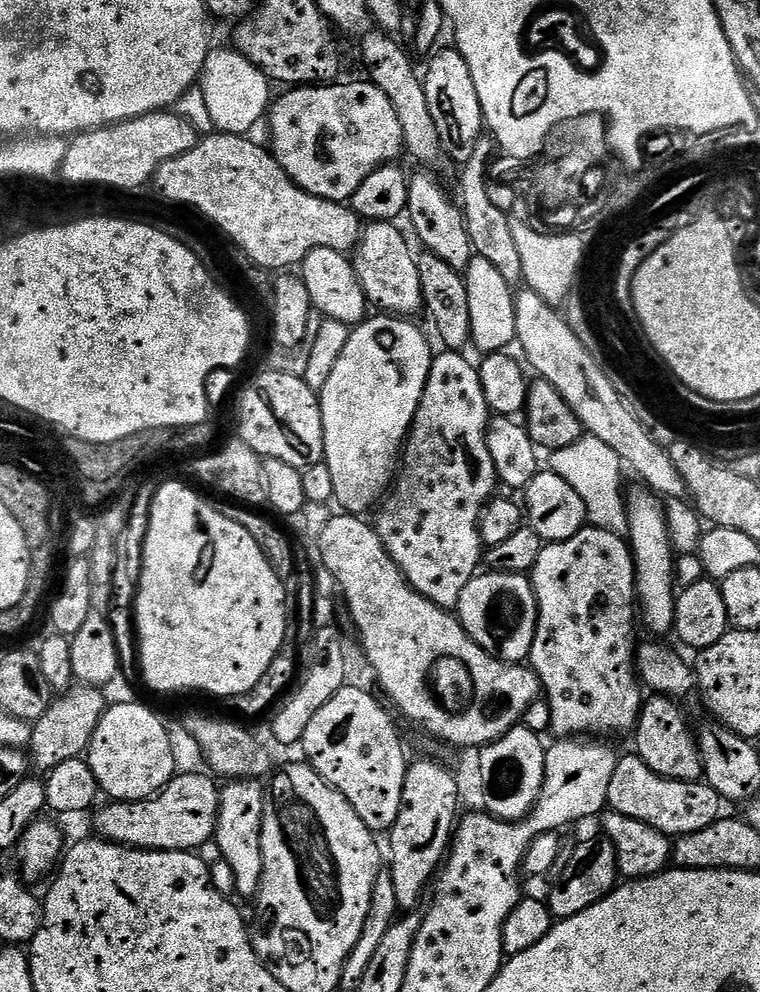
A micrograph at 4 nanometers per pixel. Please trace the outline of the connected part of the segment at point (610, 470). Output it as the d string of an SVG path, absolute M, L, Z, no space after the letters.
M585 434L578 442L574 442L574 446L551 453L550 460L550 470L558 474L558 478L566 478L566 482L574 486L578 498L582 498L582 506L586 506L588 515L587 523L591 527L613 532L615 536L627 533L626 491L620 481L622 461L610 446L606 446L599 438Z

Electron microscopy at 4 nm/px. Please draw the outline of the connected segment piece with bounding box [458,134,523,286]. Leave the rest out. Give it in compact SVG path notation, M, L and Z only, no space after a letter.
M488 134L481 136L474 148L474 153L462 166L458 198L461 211L464 213L467 233L470 234L473 253L490 261L508 285L516 286L523 281L522 260L519 257L518 246L515 245L514 234L510 231L511 217L506 212L499 210L498 206L492 205L488 192L486 166L493 152L494 154L496 152L495 140Z

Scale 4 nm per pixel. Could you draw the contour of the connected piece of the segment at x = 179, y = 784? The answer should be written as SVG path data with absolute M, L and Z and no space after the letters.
M183 772L173 776L166 787L146 800L108 802L108 805L96 816L96 828L100 831L97 833L114 844L125 844L127 848L145 848L151 852L191 852L209 843L216 834L220 788L211 775L208 777L200 772Z

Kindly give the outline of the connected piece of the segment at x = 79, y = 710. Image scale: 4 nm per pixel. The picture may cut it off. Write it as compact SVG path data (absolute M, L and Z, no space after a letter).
M73 686L53 699L46 714L32 724L32 737L27 751L33 769L41 768L41 773L47 774L54 766L81 759L87 753L88 743L94 738L94 730L104 716L104 694L101 689L91 686Z

